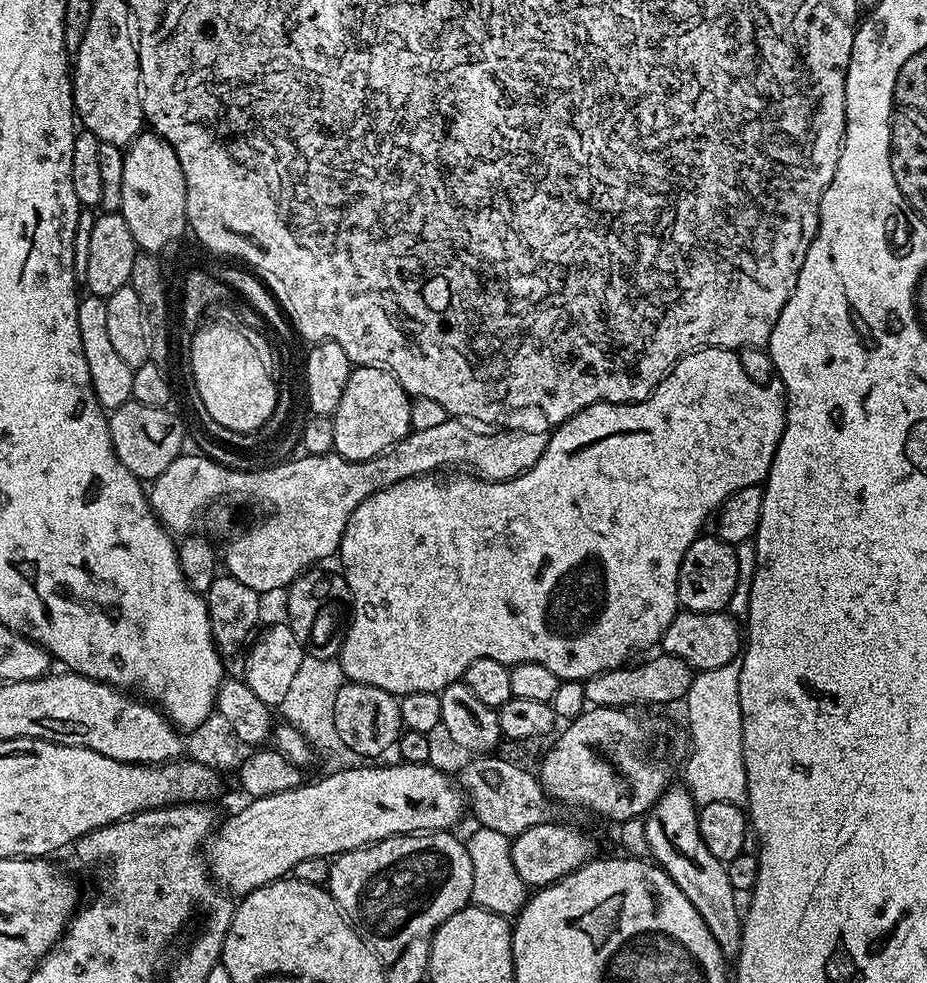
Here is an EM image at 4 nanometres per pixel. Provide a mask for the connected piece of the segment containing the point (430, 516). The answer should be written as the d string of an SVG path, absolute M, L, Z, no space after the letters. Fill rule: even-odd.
M697 348L697 349L695 349L695 350L693 350L693 351L691 351L691 352L688 352L688 353L687 353L687 354L686 354L686 355L685 355L685 356L683 356L683 358L681 358L681 360L680 360L680 361L679 361L679 362L677 362L677 363L676 363L676 365L674 365L674 367L673 367L673 368L671 368L671 369L670 369L670 371L669 371L669 372L667 372L667 373L665 373L665 375L664 375L664 380L663 380L663 381L662 381L662 383L661 383L661 384L659 384L659 386L657 386L657 387L656 387L656 388L655 388L655 389L654 389L654 390L653 390L653 391L652 391L652 393L650 393L650 394L649 394L649 396L648 396L648 397L647 397L647 398L646 398L646 399L644 399L644 400L638 400L638 401L636 401L636 403L634 403L634 404L605 404L605 403L603 403L603 404L592 404L592 405L591 405L591 406L589 406L589 407L588 407L588 408L584 408L584 409L582 409L582 410L581 410L581 412L575 412L575 414L573 414L573 415L572 415L572 416L569 416L569 417L568 417L568 419L567 419L567 420L565 420L565 421L563 421L563 423L561 423L561 424L560 424L560 425L559 425L559 427L557 427L557 428L560 428L560 429L558 429L558 430L557 430L557 432L556 432L556 433L554 433L554 432L555 432L555 431L553 431L553 432L552 432L552 433L551 433L551 435L549 435L549 436L548 436L548 437L547 437L547 440L548 440L548 439L549 439L549 440L548 440L548 445L546 445L546 446L545 446L545 448L544 448L544 453L542 453L542 454L541 454L541 456L540 456L540 457L538 457L538 458L537 458L537 460L536 460L536 457L535 457L535 460L534 460L534 463L533 463L533 464L532 464L532 465L531 465L531 467L529 467L529 469L528 469L528 471L526 471L526 472L523 472L523 474L521 474L521 475L520 475L520 476L516 476L516 477L514 477L514 479L513 479L513 480L486 480L486 479L483 479L483 478L481 478L481 477L480 477L480 476L479 476L479 475L476 475L476 474L469 474L469 475L470 475L470 476L452 476L452 477L450 477L450 478L449 478L449 480L448 480L448 481L444 481L444 480L443 480L443 478L442 478L442 477L444 477L444 476L443 476L443 475L440 475L440 474L431 474L431 475L423 475L423 476L416 476L416 477L410 477L410 479L409 479L409 480L404 480L404 481L400 481L400 482L398 482L398 483L397 483L397 484L396 484L396 485L392 485L392 486L390 486L390 487L389 487L389 488L386 488L386 489L382 489L382 490L378 490L378 491L377 491L377 492L376 492L376 493L375 493L375 494L373 494L373 496L370 496L370 497L368 497L368 498L366 498L366 500L365 500L365 501L364 501L364 502L362 502L362 503L361 503L361 504L359 504L359 505L358 505L358 506L357 506L357 508L356 508L356 509L355 509L355 510L353 510L353 512L352 512L352 513L351 513L351 514L350 514L350 516L349 516L349 518L348 518L348 521L346 521L346 523L345 523L345 528L344 528L344 532L343 532L343 533L341 533L341 535L340 535L340 536L339 536L339 549L338 549L338 559L339 559L339 558L340 558L340 560L341 560L341 562L342 562L342 563L344 563L344 564L345 564L345 566L346 566L346 567L348 567L348 569L346 569L346 570L345 570L345 572L344 572L344 576L345 576L345 578L346 578L346 579L348 579L348 588L349 588L349 590L350 590L350 591L352 591L352 604L353 604L353 608L350 608L350 616L351 616L351 612L352 612L352 625L351 625L351 624L350 624L350 623L349 623L349 624L348 624L348 625L347 625L347 628L346 628L346 631L345 631L345 633L344 633L344 639L343 639L343 641L342 641L342 643L341 643L341 645L340 645L340 651L339 651L339 653L338 653L338 667L339 667L339 669L340 669L340 671L341 671L341 673L343 673L343 675L344 675L344 676L345 676L345 677L347 677L347 679L348 679L348 676L349 676L349 678L350 678L350 679L352 679L352 680L353 680L353 682L354 682L354 683L356 683L356 684L364 684L364 685L360 685L360 686L363 686L363 687L364 687L364 688L365 688L365 689L368 689L368 690L375 690L375 691L377 691L377 692L383 692L383 693L385 693L385 694L387 694L387 695L389 695L389 696L391 696L391 697L393 697L393 698L411 698L411 697L413 697L413 696L426 696L426 695L429 695L429 694L440 694L440 693L442 693L442 691L444 691L444 688L446 688L446 687L448 687L448 686L450 686L450 685L451 685L451 684L452 684L452 683L454 683L454 682L456 682L456 681L463 681L463 680L464 680L464 679L465 679L465 676L466 676L466 673L467 673L467 670L468 670L468 668L469 668L469 667L470 667L470 666L471 666L471 664L473 664L473 663L474 663L474 661L476 661L476 660L493 660L493 661L494 661L494 662L498 662L498 663L499 663L499 664L502 664L502 665L505 665L505 666L515 666L515 665L518 665L518 664L525 664L525 663L526 663L526 662L534 662L534 663L535 663L535 664L541 664L541 665L542 665L542 666L546 666L546 670L550 670L550 671L551 671L551 672L552 672L552 673L554 673L554 675L556 675L556 676L557 676L557 678L558 678L558 679L559 679L559 680L560 680L560 681L562 681L562 682L568 682L568 680L577 680L577 682L583 682L583 681L586 681L586 680L591 680L591 679L592 679L592 677L594 677L594 676L600 676L600 675L602 675L602 673L604 673L604 672L609 672L609 671L610 671L610 670L614 670L614 669L615 669L615 668L622 668L622 667L625 667L625 665L627 665L627 664L628 664L628 663L629 663L629 661L631 661L631 660L628 660L628 659L630 659L630 658L631 658L631 656L632 656L632 655L634 655L634 654L635 654L635 652L644 652L644 651L646 651L646 650L647 650L647 648L652 648L652 647L654 647L654 646L655 646L655 644L656 644L656 647L657 647L657 645L659 645L659 644L660 644L660 643L661 643L661 641L663 641L663 638L664 638L664 632L665 632L665 630L666 630L666 629L668 629L668 627L669 627L669 626L670 626L670 624L671 624L671 622L672 622L672 620L673 620L673 619L675 619L675 617L676 617L676 614L677 614L677 612L679 612L679 611L681 611L681 608L682 608L682 605L681 605L681 603L680 603L680 567L681 567L681 566L682 566L682 564L683 564L683 562L684 562L684 559L685 559L685 558L686 558L686 552L687 552L687 551L688 551L688 550L690 550L690 546L691 546L691 545L692 545L692 544L693 544L693 543L694 543L694 542L695 542L695 540L696 540L696 538L697 538L697 536L699 536L699 535L701 535L701 533L703 533L703 532L704 532L704 531L705 531L705 528L704 528L704 523L706 523L706 522L707 522L707 520L708 520L708 515L710 515L710 514L711 514L711 512L712 512L712 511L713 511L713 512L712 512L712 515L713 515L713 513L715 513L715 512L716 512L716 511L717 511L717 509L719 509L719 508L720 508L720 507L721 507L721 504L722 504L722 503L723 503L723 502L724 502L724 501L725 501L725 500L726 500L726 499L728 499L728 497L730 497L730 496L732 496L732 495L734 495L734 493L735 493L735 492L738 492L738 491L740 491L740 490L742 490L742 489L743 489L743 488L744 488L744 487L750 487L750 486L752 486L752 485L759 485L759 484L760 484L760 483L761 483L761 481L763 481L763 480L764 480L764 479L765 479L765 477L767 477L767 475L768 475L768 471L770 471L770 469L771 469L771 468L772 468L772 459L773 459L773 458L774 458L774 454L775 454L775 453L776 453L776 447L778 447L778 445L779 445L779 444L780 444L780 439L781 439L781 438L782 438L782 434L783 434L783 433L784 433L784 425L785 425L785 423L786 423L786 400L785 400L785 397L784 397L784 396L783 396L783 395L781 395L781 393L780 393L780 392L779 392L779 391L777 391L777 392L778 392L778 393L776 393L776 392L775 392L775 390L774 390L774 389L772 389L772 388L767 388L767 386L766 386L766 385L764 385L764 384L759 384L759 382L758 382L758 381L756 381L756 380L755 380L755 378L754 378L754 377L752 377L752 376L751 376L751 374L750 374L750 373L748 373L748 372L747 372L747 370L746 370L746 369L744 369L744 364L743 364L743 362L742 362L742 361L740 361L740 360L739 360L739 358L738 358L738 357L736 357L736 356L739 356L739 355L737 355L737 353L736 353L736 352L735 352L735 351L733 351L733 349L731 349L731 348Z

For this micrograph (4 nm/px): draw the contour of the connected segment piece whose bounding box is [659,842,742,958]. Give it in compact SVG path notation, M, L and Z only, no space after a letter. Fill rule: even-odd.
M703 842L697 843L696 849L680 848L677 852L664 852L660 860L659 863L666 866L668 876L684 891L686 898L690 898L690 902L702 914L710 934L714 934L725 957L739 956L742 912L732 905L735 900L738 900L738 896L730 886L727 867L718 858L714 858L714 854L710 854L710 850ZM692 859L696 859L696 864L688 861Z

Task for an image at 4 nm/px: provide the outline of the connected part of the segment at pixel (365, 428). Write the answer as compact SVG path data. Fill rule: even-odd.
M353 367L342 398L331 417L334 452L348 460L368 460L380 456L410 432L414 424L412 404L404 388L384 368Z

